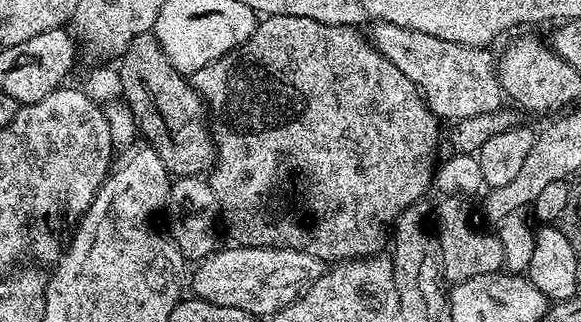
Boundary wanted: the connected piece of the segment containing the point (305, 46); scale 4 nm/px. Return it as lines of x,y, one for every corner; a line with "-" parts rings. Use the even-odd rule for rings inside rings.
268,16
255,27
253,34
246,39
245,44
243,44
241,48
233,48
228,54
224,54
212,62
208,62
208,66
200,66
200,70
189,73
188,79
190,85
192,85
195,92
201,96
203,104
205,104
208,109
208,124
212,129
212,139
216,149
214,167
210,169
208,179
220,205
221,223
223,225
226,223
226,228
230,231
231,238
234,239
231,241
233,241
235,245
243,248
283,248
284,250
300,250
304,254
314,256
317,260
323,262
349,262
359,258
370,258
377,253
374,251
382,244
381,228
384,227
386,223
389,225
391,222
397,221
405,208
411,208
412,205
419,203
419,201
423,199
422,195
428,190
431,191
432,169
436,164
436,160
434,162
434,151
438,148
438,127
440,127
440,121
438,117
434,115
434,111
432,111
430,105
426,103
416,85
408,78
404,78
404,74
400,74
400,70
396,66
392,66
392,62
388,62
388,58
384,58
384,54
380,54
376,51
374,45
370,43
369,39
367,39
363,33
361,36
358,32
361,31
359,31
357,27
349,24
325,24
324,22
316,22
312,18
296,18
295,16

